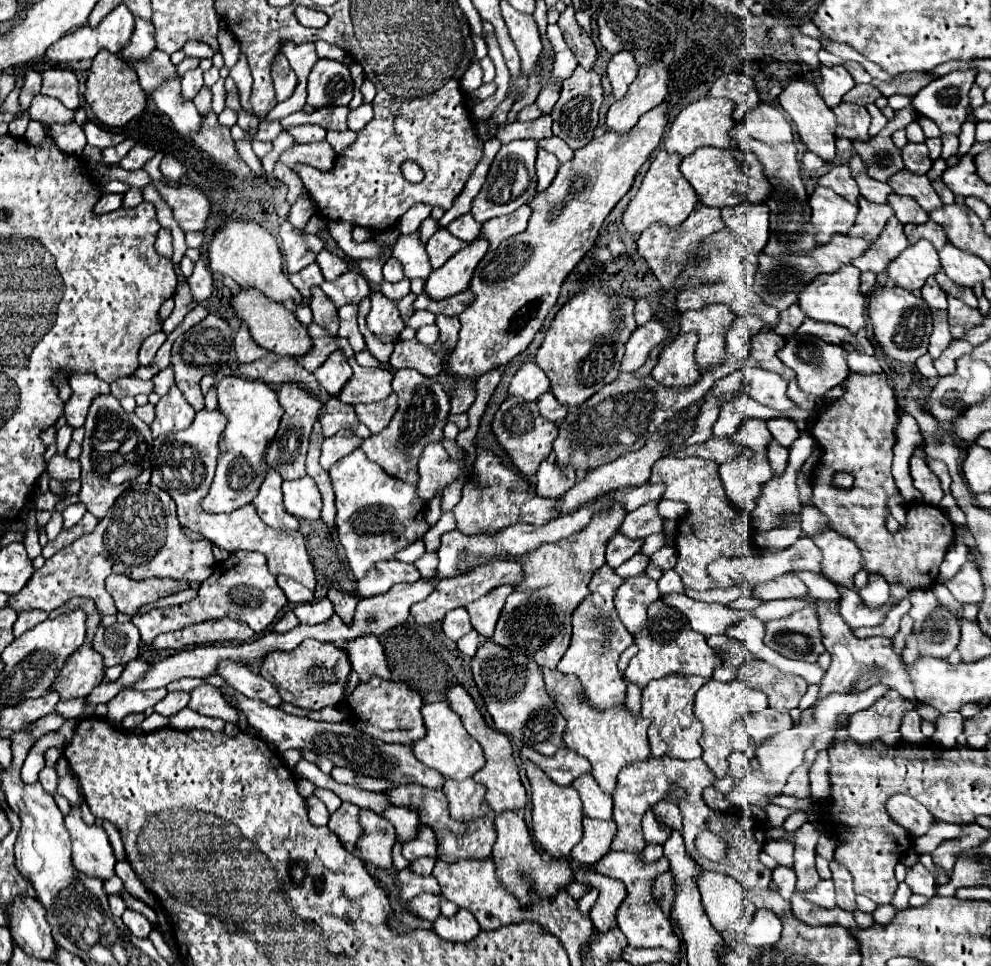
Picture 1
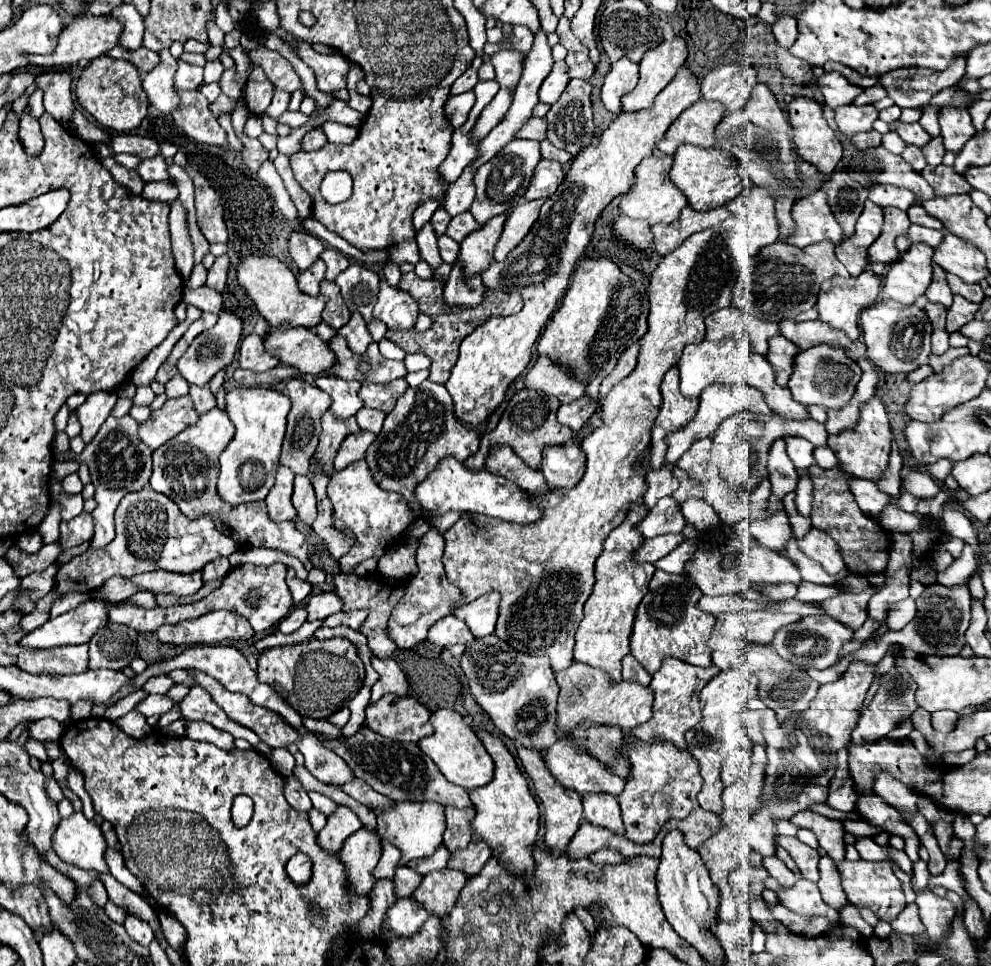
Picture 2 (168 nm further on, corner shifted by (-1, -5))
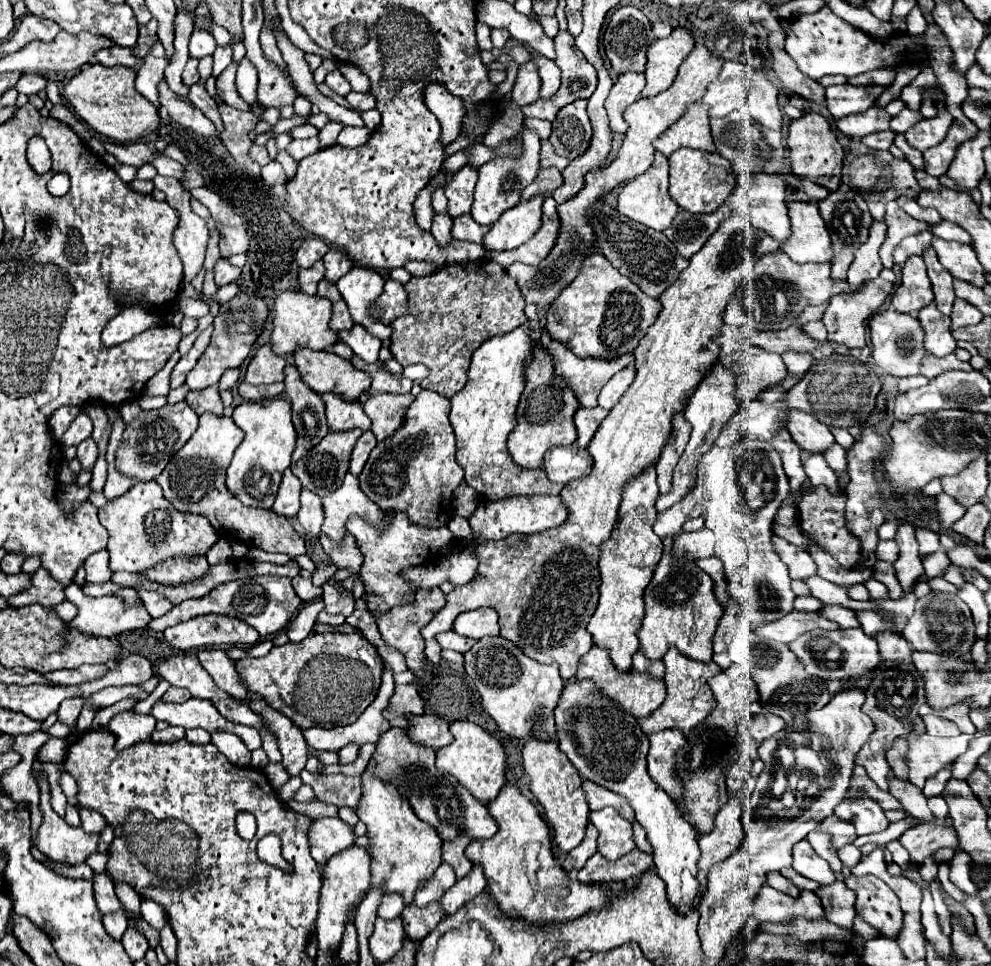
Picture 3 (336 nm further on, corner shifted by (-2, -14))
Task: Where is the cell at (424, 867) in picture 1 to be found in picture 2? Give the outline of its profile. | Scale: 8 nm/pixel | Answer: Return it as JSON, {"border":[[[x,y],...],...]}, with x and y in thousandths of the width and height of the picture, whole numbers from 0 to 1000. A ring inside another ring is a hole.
{"border":[[[412,896],[402,899],[398,905],[398,925],[402,930],[414,930],[416,923],[422,919],[424,911],[426,911],[426,907],[420,905],[416,899],[412,899]]]}

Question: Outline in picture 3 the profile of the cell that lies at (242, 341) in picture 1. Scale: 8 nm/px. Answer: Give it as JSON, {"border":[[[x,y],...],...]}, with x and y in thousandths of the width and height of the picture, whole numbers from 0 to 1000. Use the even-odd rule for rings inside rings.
{"border":[[[263,357],[251,374],[247,394],[257,396],[257,399],[286,394],[288,392],[288,378],[290,378],[288,370],[277,367],[271,357]]]}

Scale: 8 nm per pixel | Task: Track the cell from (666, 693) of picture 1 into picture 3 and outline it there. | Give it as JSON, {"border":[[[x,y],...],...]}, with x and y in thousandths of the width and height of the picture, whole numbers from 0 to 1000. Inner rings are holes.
{"border":[[[677,670],[671,676],[669,686],[671,686],[669,705],[671,705],[673,722],[671,722],[669,730],[663,736],[659,736],[659,740],[647,744],[645,751],[647,751],[647,757],[651,761],[657,761],[657,759],[663,759],[669,755],[685,755],[689,761],[693,761],[721,732],[721,724],[719,724],[719,717],[717,717],[713,705],[717,701],[721,701],[728,693],[719,684],[717,686],[703,686],[699,682],[691,682],[691,678],[687,678],[681,670]]]}

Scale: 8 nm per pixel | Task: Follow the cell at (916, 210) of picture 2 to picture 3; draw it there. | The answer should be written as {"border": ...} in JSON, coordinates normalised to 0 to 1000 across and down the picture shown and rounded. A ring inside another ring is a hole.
{"border":[[[950,229],[950,231],[939,233],[939,241],[943,245],[950,245],[950,247],[962,247],[962,249],[968,249],[968,252],[980,252],[978,241],[974,241],[970,235],[966,235],[964,231],[958,231],[958,229]]]}

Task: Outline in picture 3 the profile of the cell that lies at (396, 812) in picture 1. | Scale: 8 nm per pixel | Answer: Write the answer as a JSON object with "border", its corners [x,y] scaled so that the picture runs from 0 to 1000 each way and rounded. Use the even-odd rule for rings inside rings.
{"border":[[[372,800],[364,802],[366,825],[360,833],[362,848],[370,854],[370,864],[374,869],[372,883],[376,887],[376,916],[388,916],[388,924],[409,927],[409,935],[417,933],[419,920],[431,912],[437,902],[445,895],[445,866],[429,850],[425,850],[411,827],[407,827],[401,817],[393,811],[384,811]]]}

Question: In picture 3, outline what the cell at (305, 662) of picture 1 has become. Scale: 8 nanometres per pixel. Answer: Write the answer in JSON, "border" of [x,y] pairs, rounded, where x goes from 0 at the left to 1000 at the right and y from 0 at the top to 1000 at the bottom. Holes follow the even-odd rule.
{"border":[[[314,655],[302,666],[275,670],[267,680],[239,684],[243,703],[253,717],[261,717],[275,734],[292,742],[304,755],[338,753],[356,748],[380,719],[384,709],[386,682],[364,657],[322,657]]]}

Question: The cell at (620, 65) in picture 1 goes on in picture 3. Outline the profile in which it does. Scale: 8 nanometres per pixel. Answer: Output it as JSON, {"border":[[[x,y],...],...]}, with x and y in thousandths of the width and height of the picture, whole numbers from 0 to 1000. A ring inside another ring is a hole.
{"border":[[[629,76],[619,86],[619,92],[610,105],[610,113],[615,119],[617,136],[629,138],[633,127],[629,125],[629,115],[643,105],[645,96],[651,90],[651,78],[649,76]]]}

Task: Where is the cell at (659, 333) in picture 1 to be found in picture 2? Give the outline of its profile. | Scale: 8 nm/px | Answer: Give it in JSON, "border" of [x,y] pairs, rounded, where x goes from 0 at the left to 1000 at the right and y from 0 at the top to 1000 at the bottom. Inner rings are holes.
{"border":[[[644,354],[642,356],[638,356],[628,369],[626,369],[626,373],[624,373],[624,377],[622,377],[622,381],[618,383],[618,387],[614,389],[614,391],[609,391],[609,395],[607,395],[607,400],[605,400],[605,412],[609,412],[618,402],[620,402],[620,398],[624,398],[626,393],[630,393],[640,381],[642,381],[642,371],[644,371]]]}

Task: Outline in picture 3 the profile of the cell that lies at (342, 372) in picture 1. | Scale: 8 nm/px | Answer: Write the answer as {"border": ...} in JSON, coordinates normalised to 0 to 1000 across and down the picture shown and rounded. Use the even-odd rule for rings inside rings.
{"border":[[[326,407],[324,413],[330,419],[330,438],[334,446],[352,446],[356,442],[364,446],[374,444],[374,434],[366,428],[362,415],[350,415],[340,407]]]}

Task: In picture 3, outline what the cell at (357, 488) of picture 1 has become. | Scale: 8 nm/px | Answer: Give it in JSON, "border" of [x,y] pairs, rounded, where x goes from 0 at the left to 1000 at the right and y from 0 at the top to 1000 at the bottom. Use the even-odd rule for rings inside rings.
{"border":[[[354,490],[348,492],[344,504],[336,508],[334,512],[326,514],[326,527],[328,527],[328,539],[326,539],[326,552],[332,554],[336,560],[344,560],[350,552],[348,541],[354,533],[360,533],[374,541],[378,548],[388,550],[397,537],[397,527],[384,527],[380,521],[374,521],[374,517],[364,508],[362,496]]]}

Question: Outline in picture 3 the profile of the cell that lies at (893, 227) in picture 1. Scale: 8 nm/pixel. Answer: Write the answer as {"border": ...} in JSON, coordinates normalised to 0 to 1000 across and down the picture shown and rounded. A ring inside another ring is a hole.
{"border":[[[897,208],[895,210],[893,231],[895,231],[895,245],[893,245],[893,252],[887,258],[887,264],[889,264],[891,276],[897,276],[899,278],[901,276],[899,262],[907,254],[907,249],[913,247],[913,245],[917,245],[917,243],[923,243],[923,241],[933,239],[937,233],[933,229],[925,229],[925,227],[913,223],[913,218],[909,218],[903,208]]]}

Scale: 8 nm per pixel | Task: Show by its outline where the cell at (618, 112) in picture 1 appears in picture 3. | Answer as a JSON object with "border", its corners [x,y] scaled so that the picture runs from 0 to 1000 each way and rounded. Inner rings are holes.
{"border":[[[679,30],[679,34],[671,40],[663,40],[655,51],[653,51],[653,88],[647,94],[649,102],[655,102],[659,98],[665,98],[671,94],[681,78],[685,67],[693,61],[697,51],[701,49],[697,32],[693,30]]]}

